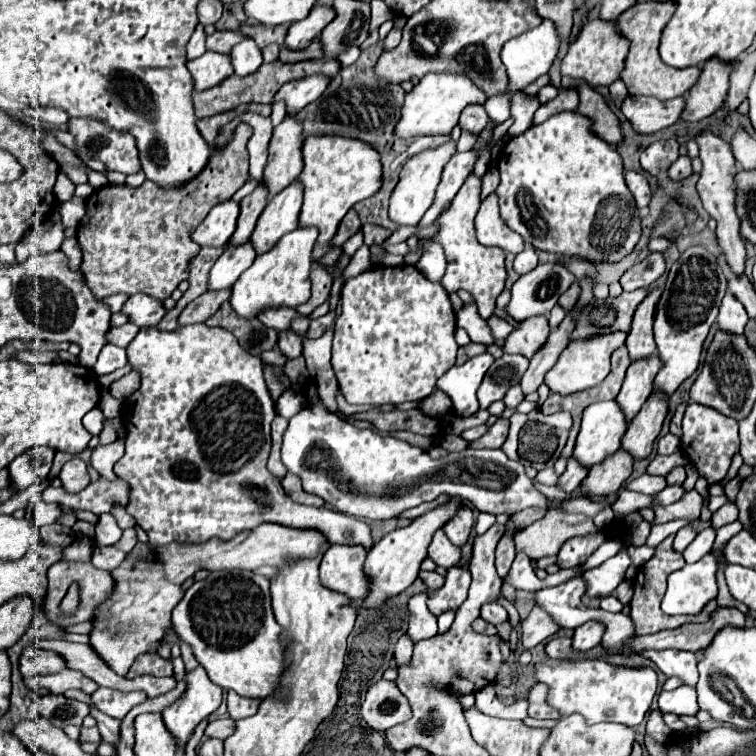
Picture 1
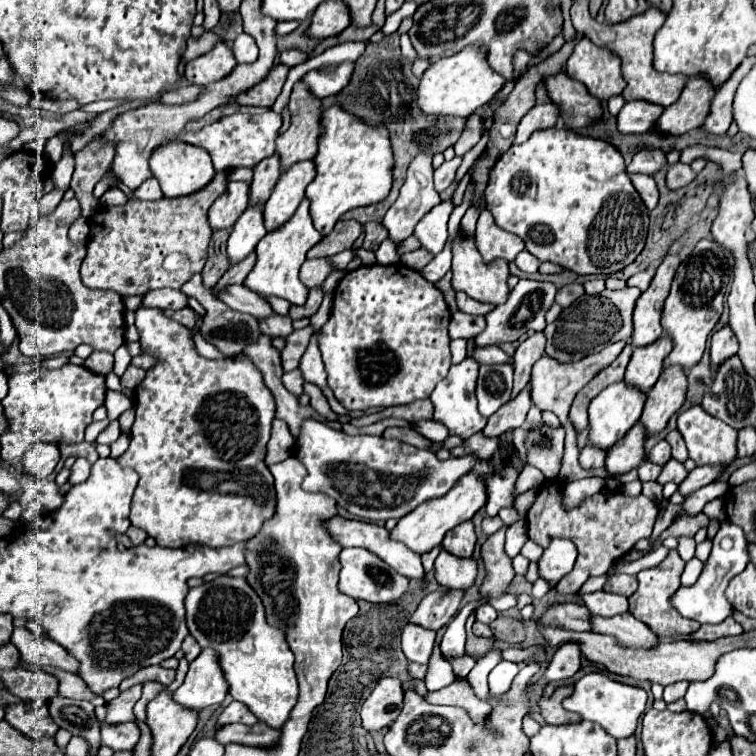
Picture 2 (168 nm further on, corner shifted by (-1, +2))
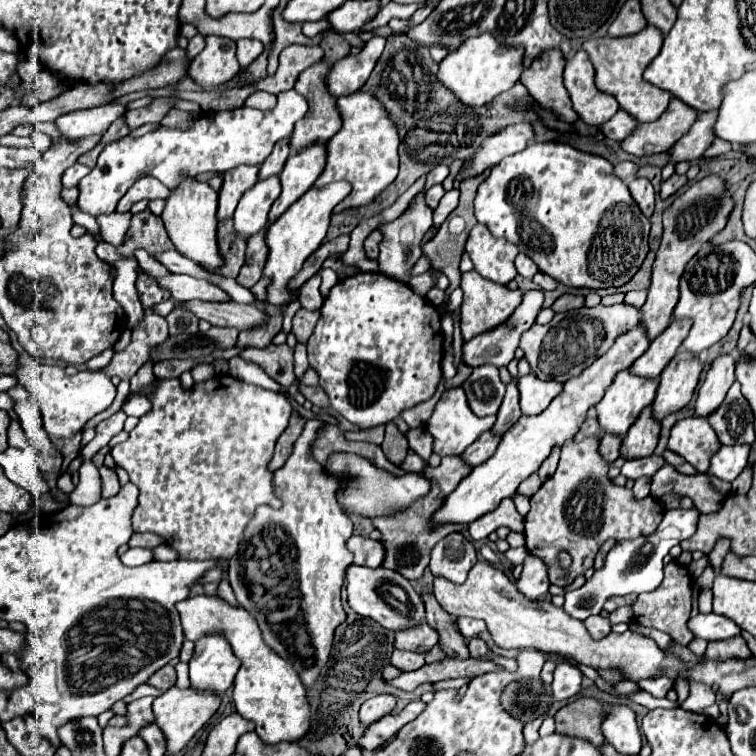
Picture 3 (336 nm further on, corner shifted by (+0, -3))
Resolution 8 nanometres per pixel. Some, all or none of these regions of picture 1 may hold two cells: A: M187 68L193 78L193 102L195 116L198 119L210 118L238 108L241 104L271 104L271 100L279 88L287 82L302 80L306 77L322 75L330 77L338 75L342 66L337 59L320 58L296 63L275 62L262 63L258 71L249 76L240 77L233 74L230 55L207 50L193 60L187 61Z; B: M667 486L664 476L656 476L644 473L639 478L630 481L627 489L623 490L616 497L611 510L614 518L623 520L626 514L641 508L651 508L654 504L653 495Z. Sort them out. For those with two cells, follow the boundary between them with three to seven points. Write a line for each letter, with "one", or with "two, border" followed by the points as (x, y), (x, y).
A: two, border (232, 72), (219, 83), (201, 91), (194, 91)
B: two, border (626, 489), (639, 492), (652, 495)

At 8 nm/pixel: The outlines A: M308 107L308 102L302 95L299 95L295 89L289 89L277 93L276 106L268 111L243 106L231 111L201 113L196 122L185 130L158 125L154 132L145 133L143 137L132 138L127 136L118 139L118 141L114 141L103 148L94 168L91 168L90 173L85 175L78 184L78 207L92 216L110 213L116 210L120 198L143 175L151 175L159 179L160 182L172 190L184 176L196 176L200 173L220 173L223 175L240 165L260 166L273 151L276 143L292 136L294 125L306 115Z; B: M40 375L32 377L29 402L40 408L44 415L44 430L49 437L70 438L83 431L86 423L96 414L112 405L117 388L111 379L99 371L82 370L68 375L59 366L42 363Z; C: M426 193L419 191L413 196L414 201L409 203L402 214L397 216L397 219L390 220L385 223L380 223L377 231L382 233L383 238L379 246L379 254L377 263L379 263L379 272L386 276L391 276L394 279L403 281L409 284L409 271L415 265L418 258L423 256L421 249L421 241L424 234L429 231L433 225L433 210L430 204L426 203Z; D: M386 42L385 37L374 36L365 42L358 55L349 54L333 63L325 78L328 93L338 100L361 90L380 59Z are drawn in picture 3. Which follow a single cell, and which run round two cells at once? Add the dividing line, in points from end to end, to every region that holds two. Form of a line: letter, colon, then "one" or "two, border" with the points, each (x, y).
A: one
B: one
C: one
D: one

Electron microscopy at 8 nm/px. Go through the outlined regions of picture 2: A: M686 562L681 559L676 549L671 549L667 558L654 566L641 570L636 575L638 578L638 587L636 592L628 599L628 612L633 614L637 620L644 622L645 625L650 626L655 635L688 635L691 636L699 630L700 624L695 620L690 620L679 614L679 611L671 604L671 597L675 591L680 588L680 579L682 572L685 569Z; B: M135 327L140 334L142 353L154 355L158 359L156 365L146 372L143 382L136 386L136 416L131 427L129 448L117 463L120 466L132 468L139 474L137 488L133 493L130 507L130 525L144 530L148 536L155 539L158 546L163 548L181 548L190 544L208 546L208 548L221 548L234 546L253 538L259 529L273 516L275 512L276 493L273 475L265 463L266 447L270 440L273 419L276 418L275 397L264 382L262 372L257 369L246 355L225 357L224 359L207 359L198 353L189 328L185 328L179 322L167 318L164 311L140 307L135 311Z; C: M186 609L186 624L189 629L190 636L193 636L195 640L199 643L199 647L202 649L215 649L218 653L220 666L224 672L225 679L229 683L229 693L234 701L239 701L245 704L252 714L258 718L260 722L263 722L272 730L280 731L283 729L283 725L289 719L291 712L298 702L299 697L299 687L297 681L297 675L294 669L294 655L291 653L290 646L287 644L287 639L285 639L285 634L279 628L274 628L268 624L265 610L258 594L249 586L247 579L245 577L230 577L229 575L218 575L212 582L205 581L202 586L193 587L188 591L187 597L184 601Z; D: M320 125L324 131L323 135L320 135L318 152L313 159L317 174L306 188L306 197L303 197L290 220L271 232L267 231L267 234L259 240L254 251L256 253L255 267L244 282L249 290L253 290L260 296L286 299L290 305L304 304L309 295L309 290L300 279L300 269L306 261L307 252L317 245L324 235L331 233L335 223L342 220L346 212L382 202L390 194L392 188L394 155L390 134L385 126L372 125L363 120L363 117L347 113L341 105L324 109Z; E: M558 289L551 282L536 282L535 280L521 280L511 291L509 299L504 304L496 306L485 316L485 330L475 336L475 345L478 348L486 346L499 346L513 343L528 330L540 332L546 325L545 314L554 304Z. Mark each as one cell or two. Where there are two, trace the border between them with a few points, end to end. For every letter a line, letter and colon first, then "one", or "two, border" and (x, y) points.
A: one
B: one
C: one
D: two, border (306, 196), (309, 202), (309, 213), (312, 223), (324, 234)
E: one

